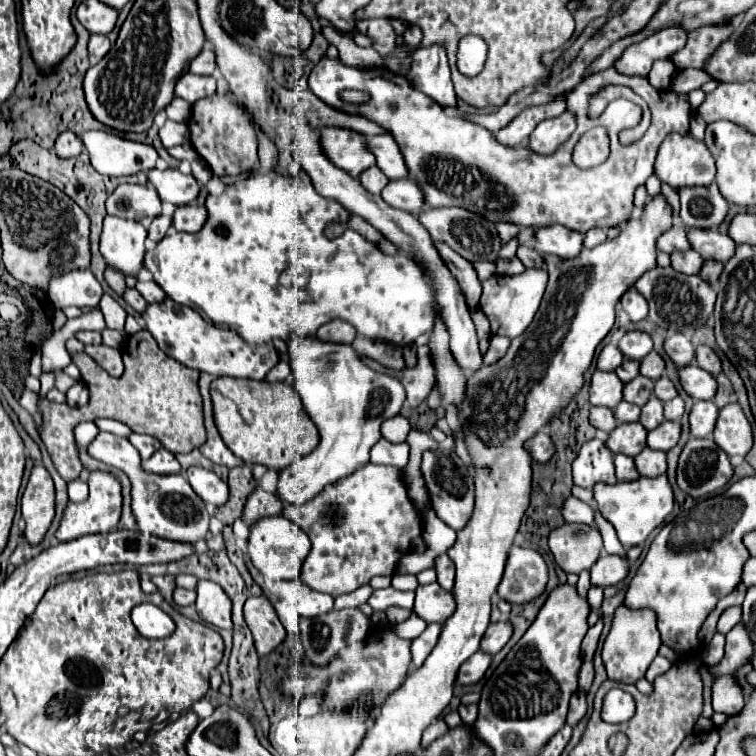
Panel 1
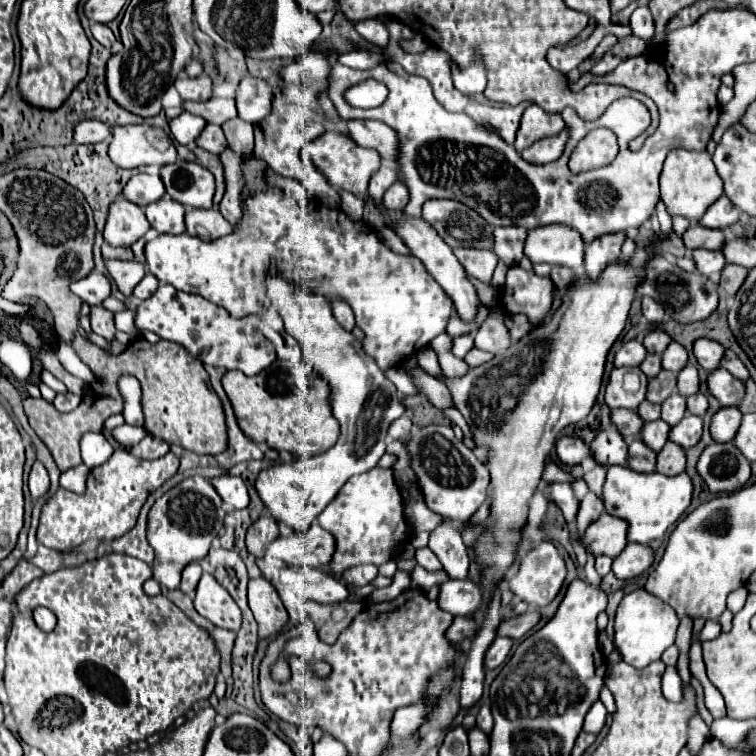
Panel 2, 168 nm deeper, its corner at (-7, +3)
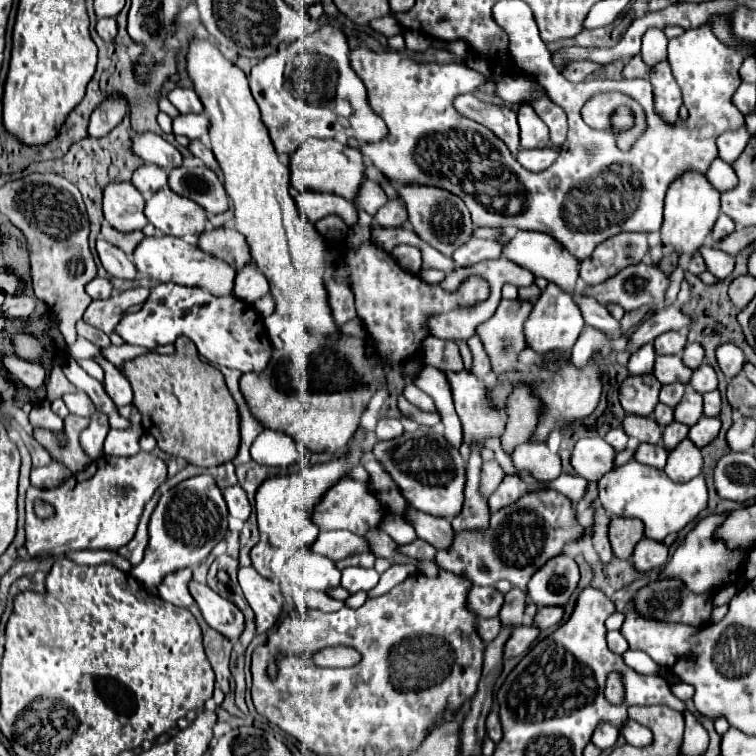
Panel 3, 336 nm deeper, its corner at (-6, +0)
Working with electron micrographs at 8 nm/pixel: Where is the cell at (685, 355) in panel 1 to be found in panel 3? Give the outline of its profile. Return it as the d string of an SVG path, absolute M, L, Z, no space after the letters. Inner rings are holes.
M723 343L715 349L715 357L717 357L717 365L719 369L725 373L727 379L735 377L741 371L741 365L745 363L745 355L739 347L735 347L733 343Z

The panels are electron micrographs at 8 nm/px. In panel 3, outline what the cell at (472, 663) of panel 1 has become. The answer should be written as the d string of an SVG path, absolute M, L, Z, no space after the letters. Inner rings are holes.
M521 625L521 627L517 627L517 629L511 633L511 637L507 639L507 643L505 643L503 657L509 659L509 657L515 657L515 655L525 653L525 651L537 641L537 635L539 635L539 631L537 631L535 627L531 627L531 625Z

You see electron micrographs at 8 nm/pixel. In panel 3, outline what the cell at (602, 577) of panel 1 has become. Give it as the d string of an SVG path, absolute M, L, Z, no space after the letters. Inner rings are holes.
M643 539L643 541L639 541L639 545L635 545L631 563L637 571L655 571L667 561L667 553L669 553L669 549L663 543Z

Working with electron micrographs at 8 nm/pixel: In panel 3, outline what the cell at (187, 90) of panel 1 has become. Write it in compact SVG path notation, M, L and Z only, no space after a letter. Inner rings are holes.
M177 87L169 91L167 97L181 113L203 113L203 103L199 101L199 95L193 89Z

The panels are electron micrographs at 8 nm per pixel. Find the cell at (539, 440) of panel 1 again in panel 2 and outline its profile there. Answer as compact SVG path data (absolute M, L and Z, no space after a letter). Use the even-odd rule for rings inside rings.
M564 436L558 446L556 446L556 456L562 464L568 466L576 466L582 464L584 460L590 460L594 456L592 448L588 442L584 442L582 438L574 438L574 436Z

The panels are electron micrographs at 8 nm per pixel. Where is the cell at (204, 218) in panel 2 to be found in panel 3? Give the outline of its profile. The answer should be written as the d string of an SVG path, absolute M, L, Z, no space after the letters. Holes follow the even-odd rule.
M207 225L207 229L197 235L197 247L205 253L223 259L237 271L251 261L251 253L245 243L245 237L235 229L227 229L227 227L211 229Z

